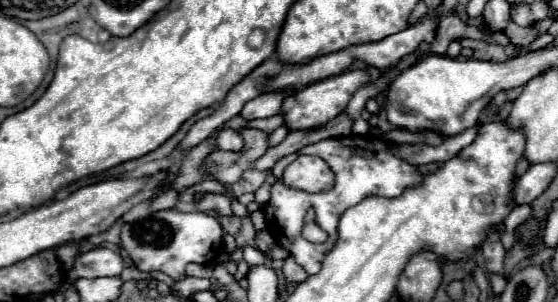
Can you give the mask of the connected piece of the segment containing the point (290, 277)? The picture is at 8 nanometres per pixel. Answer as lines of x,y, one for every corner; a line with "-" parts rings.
289,256
289,258
285,260
285,266
283,266
283,276
285,276
287,284
299,284
299,282
305,282
309,274

